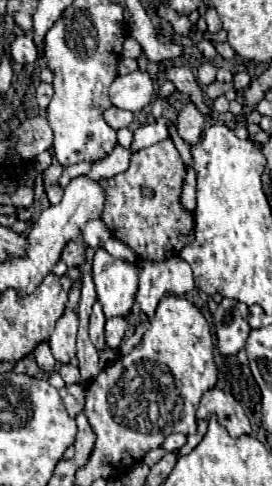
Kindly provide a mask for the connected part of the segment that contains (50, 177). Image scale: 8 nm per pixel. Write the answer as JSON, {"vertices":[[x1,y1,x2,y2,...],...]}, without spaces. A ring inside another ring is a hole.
{"vertices":[[53,160,53,164,43,172,43,182,45,182,45,186,51,186,51,184,55,184,57,180,59,180,59,176,61,176,61,172,63,172,63,168,61,166,57,166,57,162]]}

